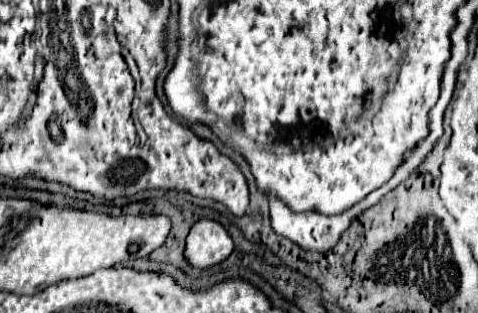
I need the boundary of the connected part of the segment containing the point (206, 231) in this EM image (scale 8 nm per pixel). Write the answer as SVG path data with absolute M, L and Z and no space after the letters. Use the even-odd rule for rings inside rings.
M198 221L186 239L184 259L196 269L208 269L222 263L234 251L226 229L216 221Z

